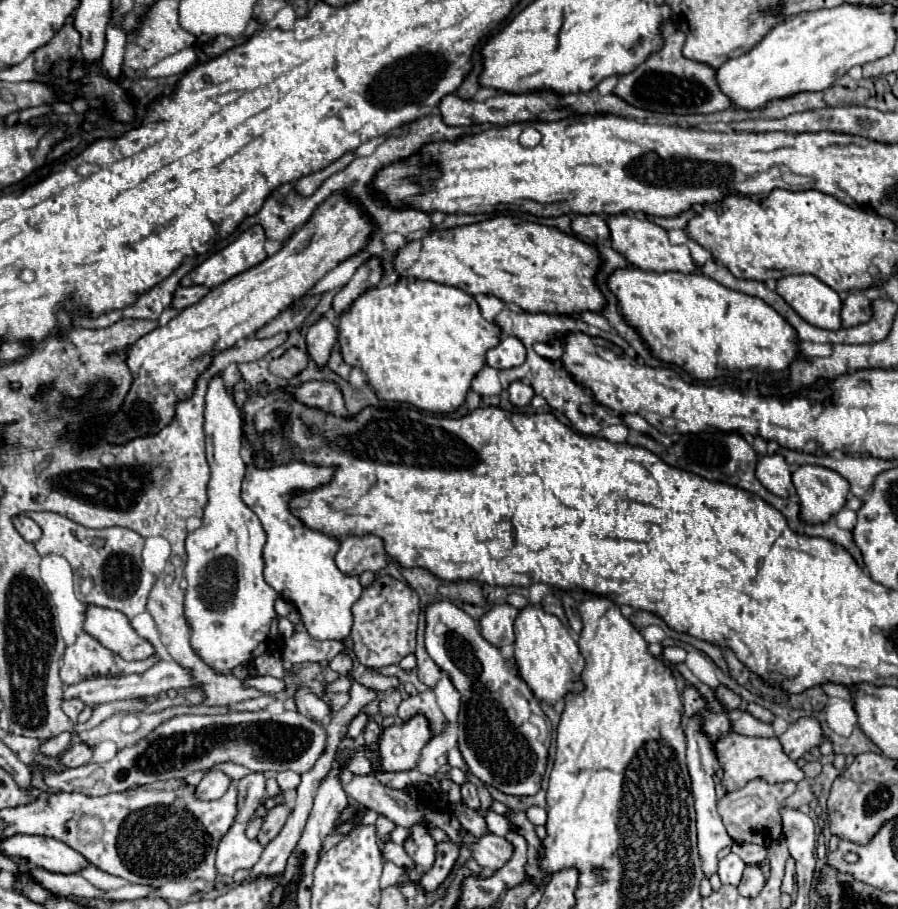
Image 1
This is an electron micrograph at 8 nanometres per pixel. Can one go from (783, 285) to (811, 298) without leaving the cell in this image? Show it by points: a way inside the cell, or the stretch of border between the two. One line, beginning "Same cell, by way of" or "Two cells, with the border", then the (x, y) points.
Same cell, by way of (811, 293)

